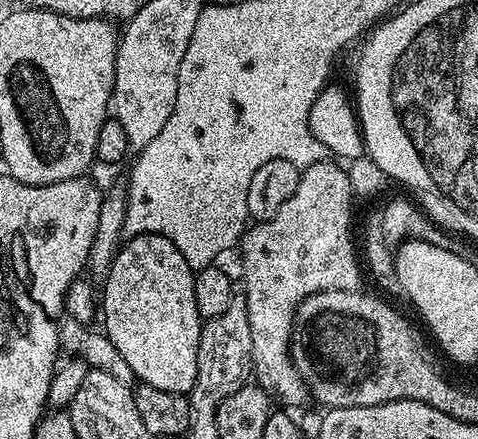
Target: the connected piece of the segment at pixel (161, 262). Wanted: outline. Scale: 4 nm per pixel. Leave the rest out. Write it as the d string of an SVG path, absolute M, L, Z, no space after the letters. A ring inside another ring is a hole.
M163 234L133 235L133 237L119 249L118 253L115 254L114 262L104 275L106 291L103 293L101 291L100 294L100 314L103 319L106 317L104 333L110 338L112 344L116 346L116 350L120 352L120 356L124 356L125 363L128 364L128 367L132 368L135 379L137 379L141 385L150 386L154 390L172 392L173 394L189 395L192 384L196 384L196 352L198 351L198 341L200 340L203 319L198 317L198 309L196 308L194 276L195 271L191 270L190 265L184 260L184 256L180 256L176 244L172 244L172 240L168 240Z

